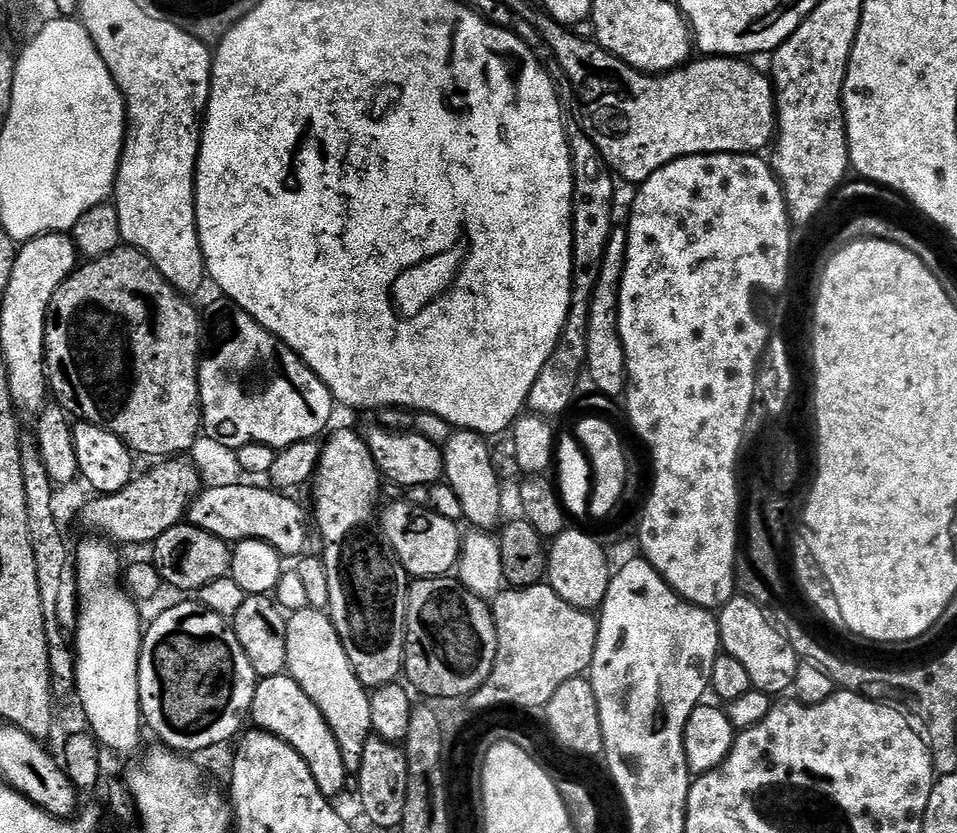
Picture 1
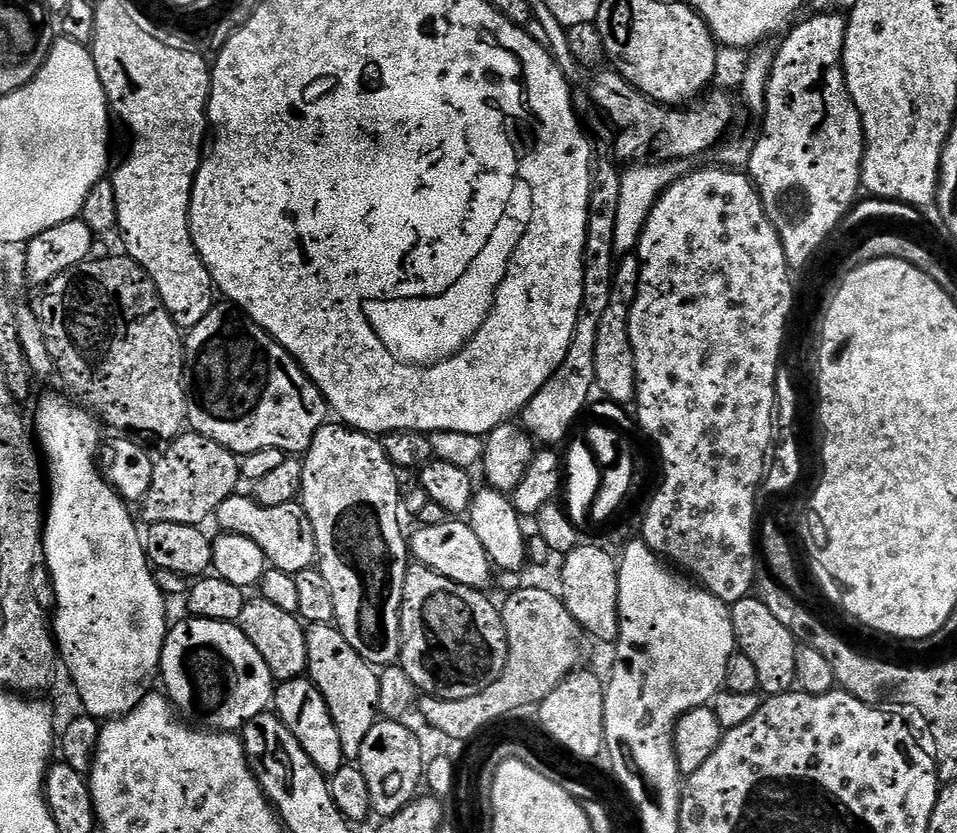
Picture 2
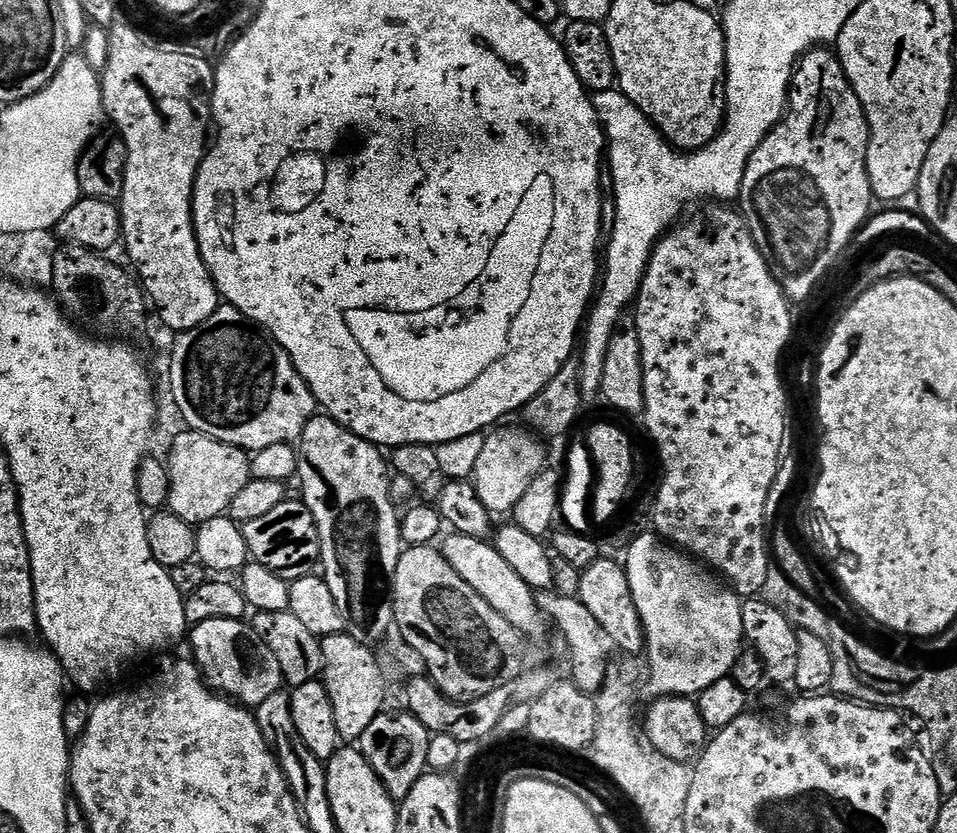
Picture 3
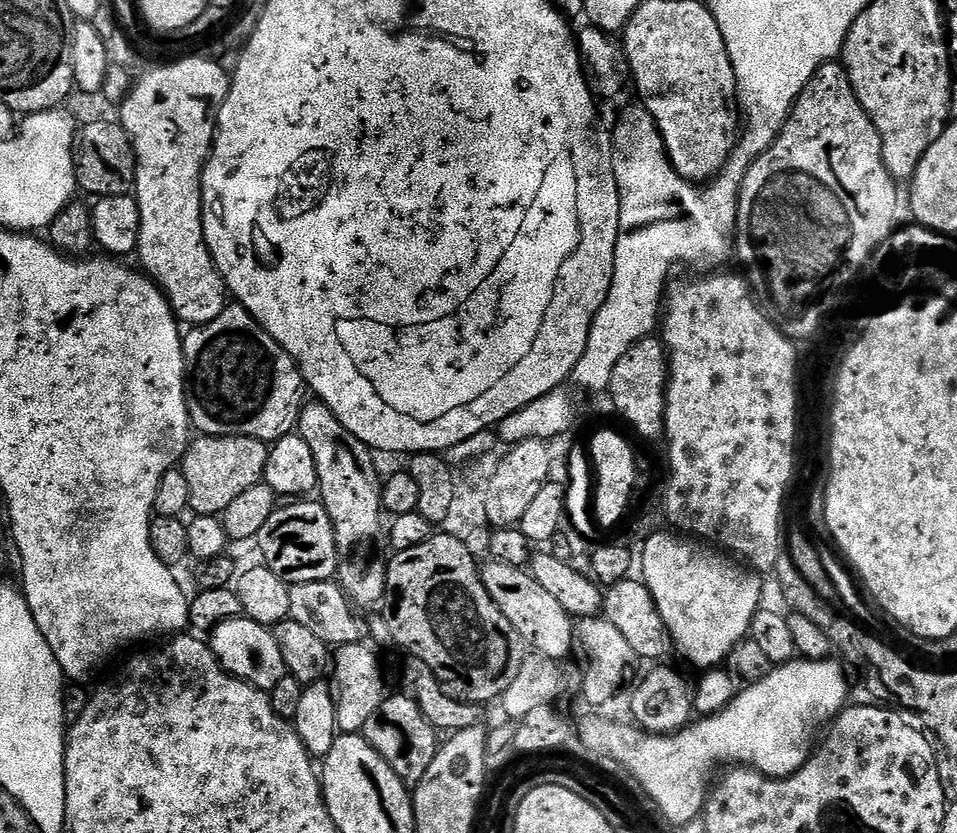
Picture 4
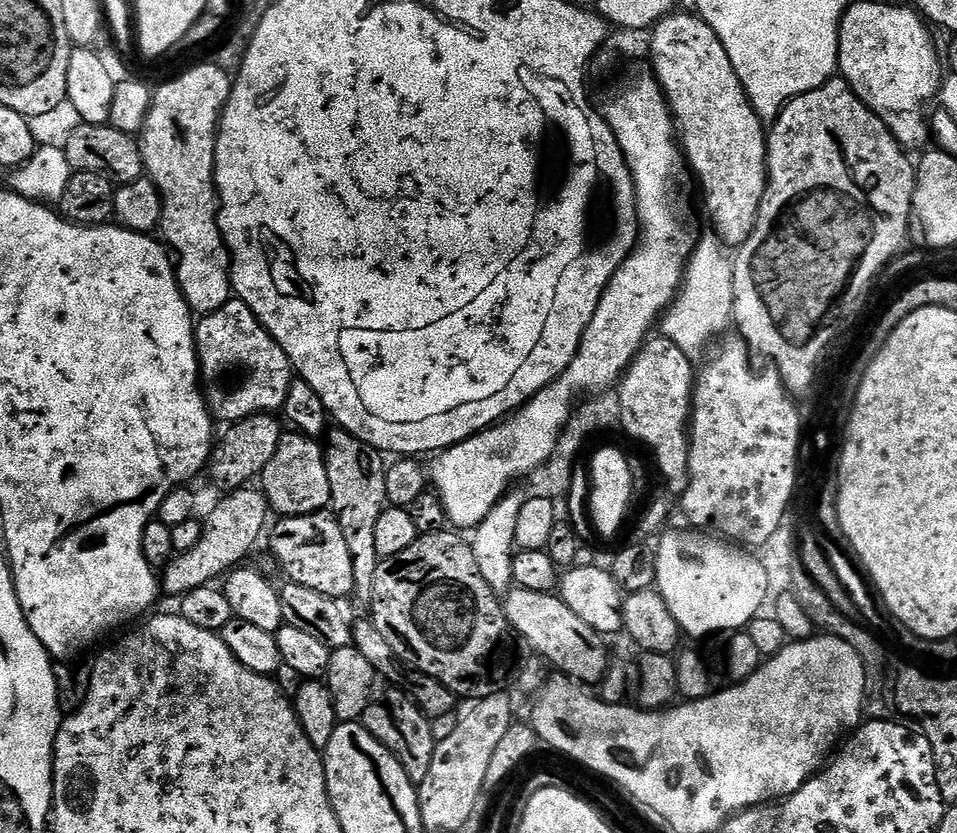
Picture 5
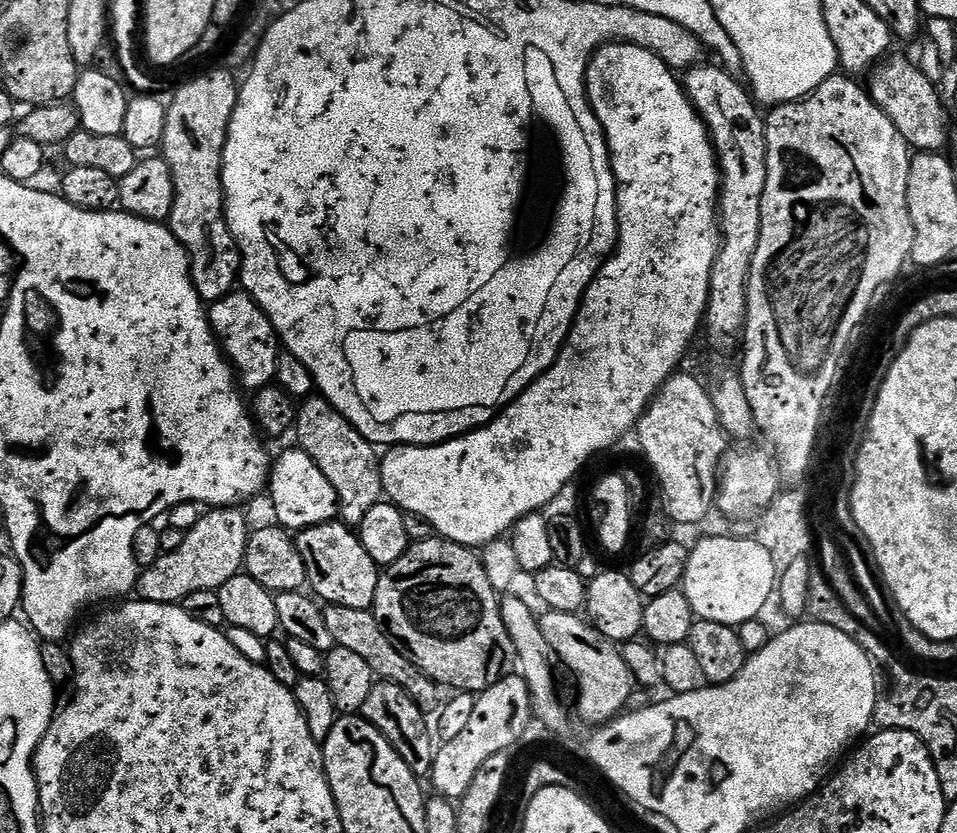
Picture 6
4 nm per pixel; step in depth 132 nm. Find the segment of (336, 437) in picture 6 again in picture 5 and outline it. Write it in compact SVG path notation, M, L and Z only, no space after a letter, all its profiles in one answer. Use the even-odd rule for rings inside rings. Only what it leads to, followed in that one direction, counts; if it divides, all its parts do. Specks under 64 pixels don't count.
M331 429L327 440L325 460L331 490L330 508L336 521L342 526L346 546L350 549L351 562L354 564L354 598L368 606L373 600L374 574L377 573L380 561L375 549L375 526L388 501L388 466L387 463L384 464L385 457L376 448L363 443L344 429Z

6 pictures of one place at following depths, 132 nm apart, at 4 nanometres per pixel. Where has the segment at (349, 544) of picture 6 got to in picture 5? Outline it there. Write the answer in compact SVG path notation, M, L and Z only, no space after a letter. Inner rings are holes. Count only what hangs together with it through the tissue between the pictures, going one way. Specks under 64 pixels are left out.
M331 511L311 512L305 516L285 516L271 525L270 536L271 532L271 555L279 571L284 571L291 583L310 586L310 590L318 590L318 594L337 598L353 595L354 564L351 562L350 549L346 546L345 535L342 534L342 526Z

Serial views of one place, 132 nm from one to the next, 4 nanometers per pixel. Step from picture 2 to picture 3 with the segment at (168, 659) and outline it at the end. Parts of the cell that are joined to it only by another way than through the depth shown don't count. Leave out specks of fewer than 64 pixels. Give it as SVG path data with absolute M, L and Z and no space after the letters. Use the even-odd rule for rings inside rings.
M207 620L201 624L195 625L190 632L190 640L192 636L192 653L191 659L194 661L197 668L207 680L209 688L215 690L217 693L223 694L225 697L231 698L233 701L239 702L244 706L255 706L266 702L266 698L270 698L270 694L281 691L285 687L284 675L282 674L282 666L278 666L278 658L274 658L274 654L270 654L270 646L266 646L262 641L256 637L256 631L251 626L245 623L244 620Z

